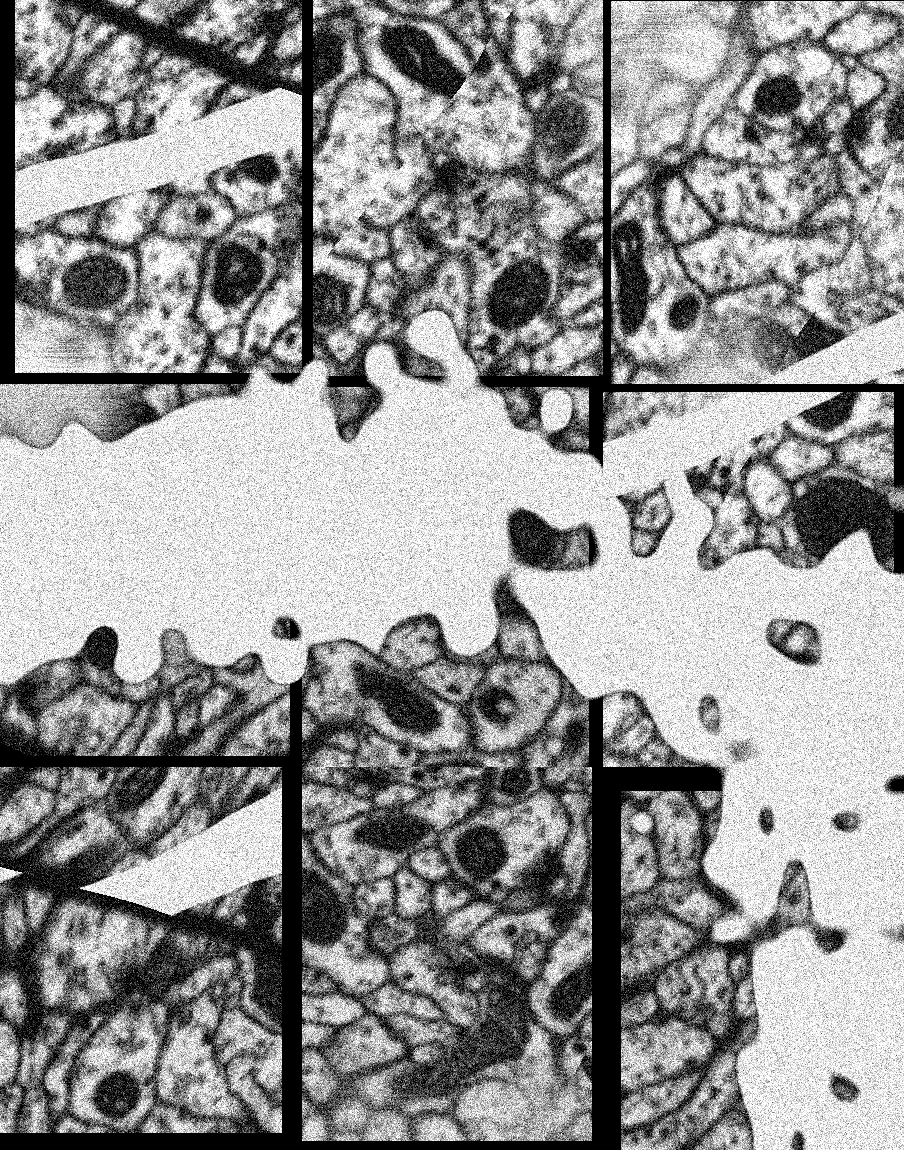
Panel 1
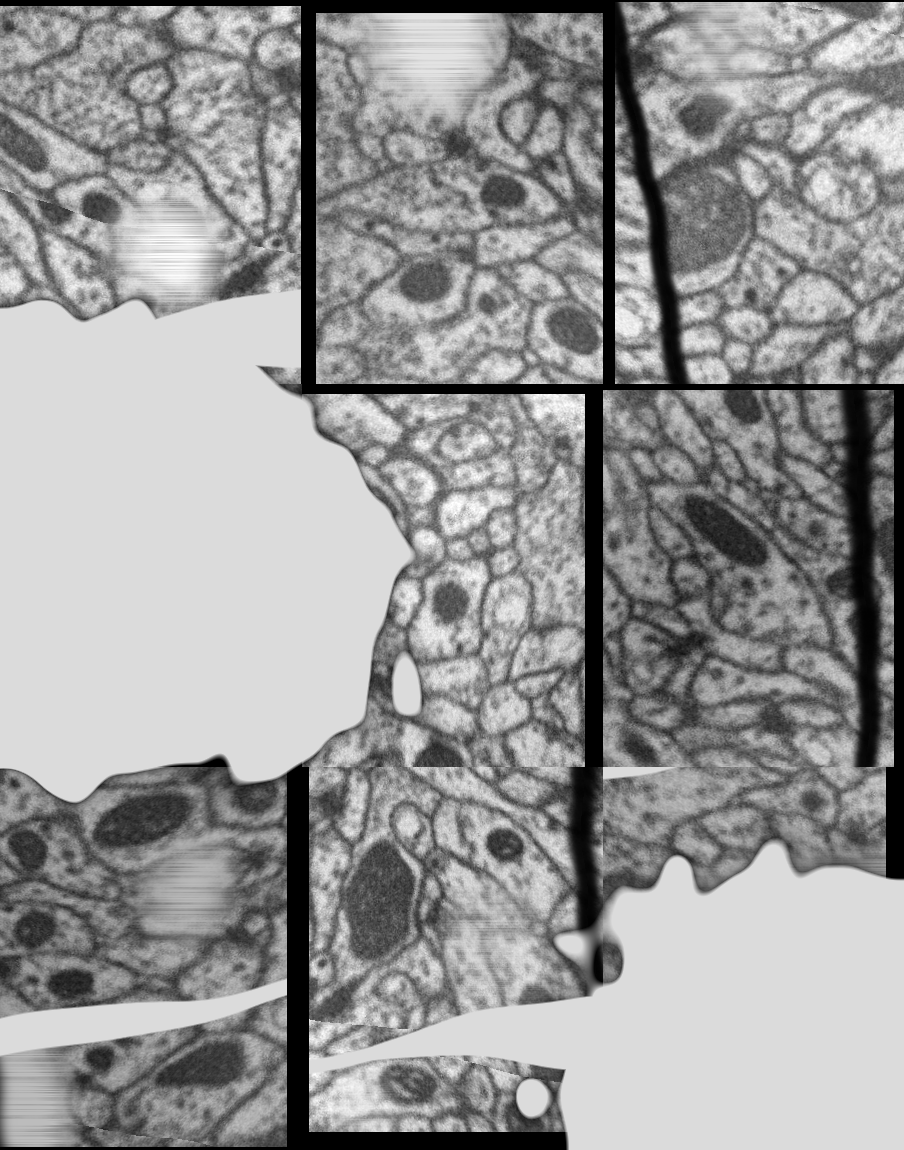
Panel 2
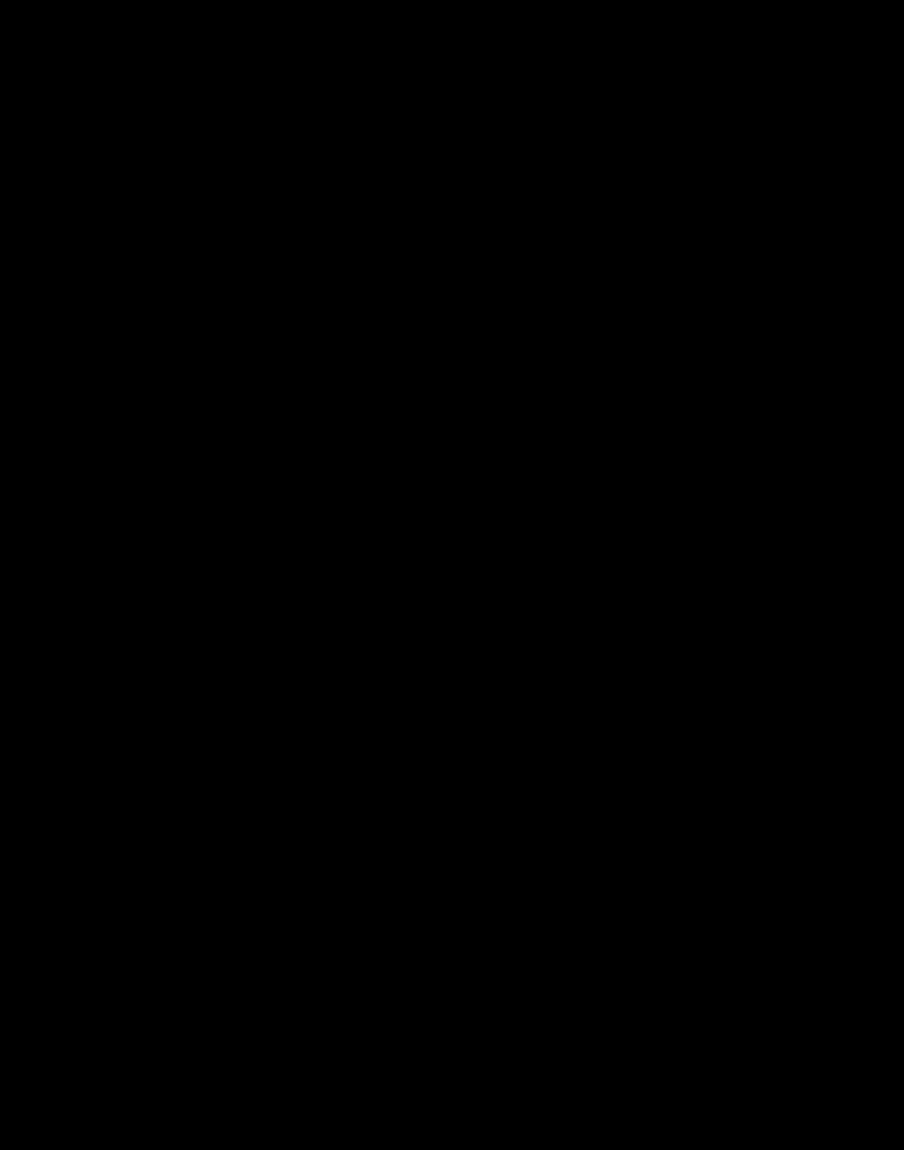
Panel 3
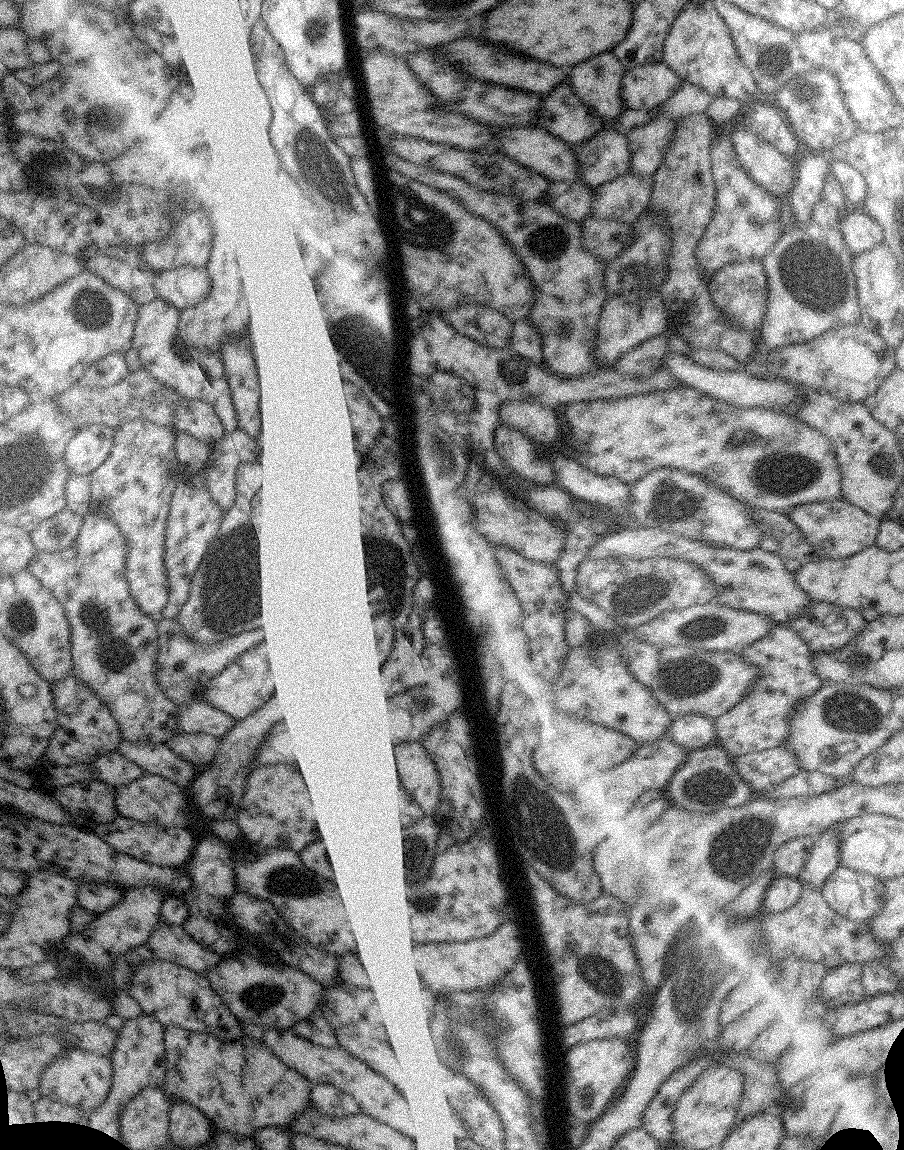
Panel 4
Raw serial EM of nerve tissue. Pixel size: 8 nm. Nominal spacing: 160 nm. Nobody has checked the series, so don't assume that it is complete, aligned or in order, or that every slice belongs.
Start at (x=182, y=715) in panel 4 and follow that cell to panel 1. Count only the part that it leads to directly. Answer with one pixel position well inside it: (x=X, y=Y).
(x=632, y=741)

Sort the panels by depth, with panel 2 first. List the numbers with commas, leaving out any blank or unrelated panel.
2, 4, 1

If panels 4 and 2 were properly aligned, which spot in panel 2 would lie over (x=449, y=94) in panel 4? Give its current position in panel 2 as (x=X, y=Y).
(x=794, y=443)

